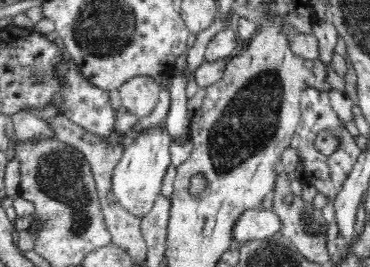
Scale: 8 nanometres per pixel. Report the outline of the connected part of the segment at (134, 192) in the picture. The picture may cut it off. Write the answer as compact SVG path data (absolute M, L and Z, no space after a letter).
M159 124L146 130L135 129L128 143L124 145L125 150L114 168L111 179L112 195L120 207L140 220L149 215L156 198L161 194L163 177L171 162L168 151L170 140L169 132Z

